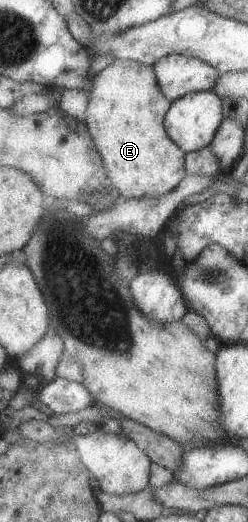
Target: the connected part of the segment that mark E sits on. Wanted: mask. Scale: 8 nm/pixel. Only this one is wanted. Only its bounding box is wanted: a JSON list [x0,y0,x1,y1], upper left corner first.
[84,59,189,198]

